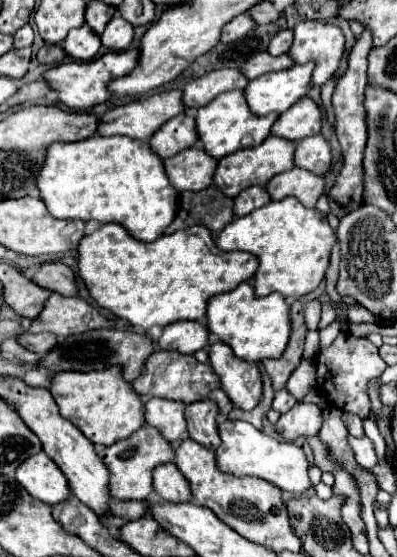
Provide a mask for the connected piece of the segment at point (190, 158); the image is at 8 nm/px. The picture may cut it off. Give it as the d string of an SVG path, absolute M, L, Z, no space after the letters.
M188 148L164 160L164 170L174 190L204 190L212 184L216 160L202 148Z

